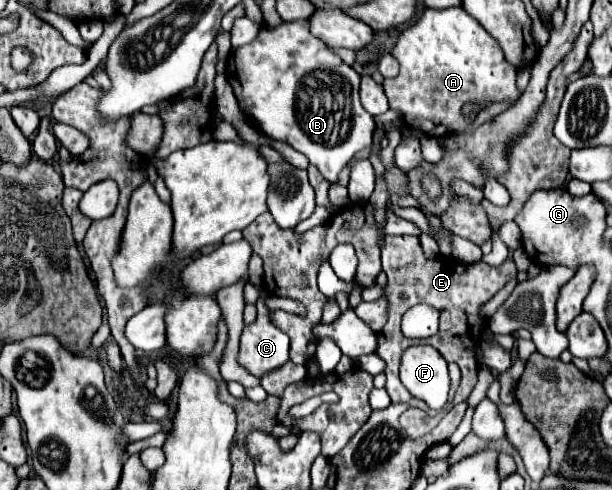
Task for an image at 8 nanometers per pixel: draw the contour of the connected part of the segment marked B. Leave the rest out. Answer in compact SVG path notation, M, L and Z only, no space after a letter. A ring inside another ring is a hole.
M310 20L282 22L274 28L264 24L254 42L236 48L230 54L230 62L234 64L236 74L236 80L230 82L234 84L240 108L244 108L242 112L246 112L246 116L264 134L276 140L284 140L294 150L302 152L328 182L336 182L340 170L348 164L348 160L358 150L372 144L374 118L360 104L360 74L348 64L344 64L340 56L334 54L324 42L310 34Z

